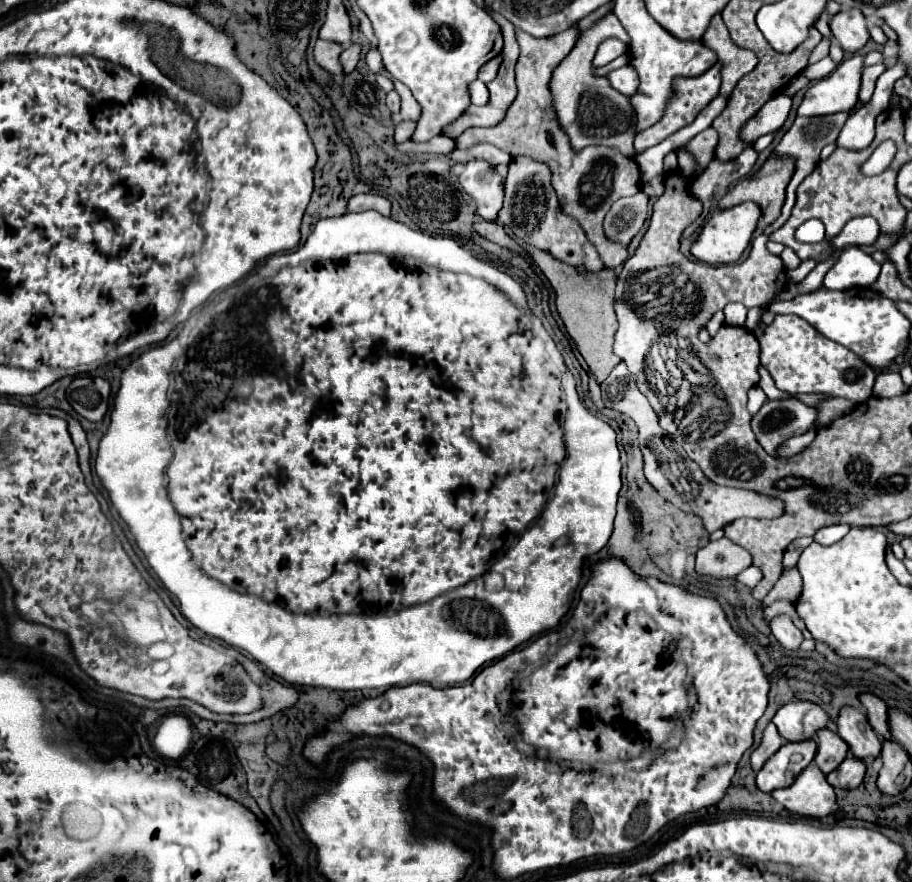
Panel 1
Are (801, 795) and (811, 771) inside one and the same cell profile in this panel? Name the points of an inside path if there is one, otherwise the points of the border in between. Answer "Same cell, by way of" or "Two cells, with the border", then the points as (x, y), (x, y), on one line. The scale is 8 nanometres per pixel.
Same cell, by way of (804, 783)

